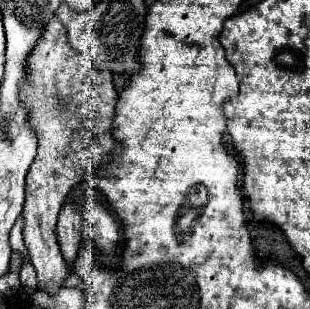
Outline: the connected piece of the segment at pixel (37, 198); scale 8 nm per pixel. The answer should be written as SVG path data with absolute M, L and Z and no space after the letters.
M51 17L39 43L29 53L27 81L19 89L19 99L27 109L29 125L37 135L37 157L27 173L27 197L23 209L23 237L37 271L41 289L57 291L69 269L61 257L55 237L59 209L73 189L85 179L87 169L99 167L117 147L111 137L111 121L115 113L117 91L113 91L111 73L91 69L81 53L75 53L67 41L67 31L59 17Z

